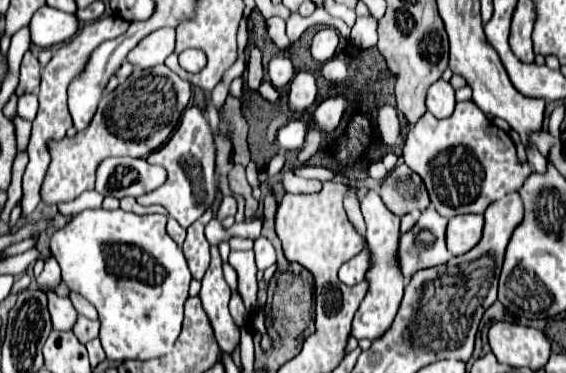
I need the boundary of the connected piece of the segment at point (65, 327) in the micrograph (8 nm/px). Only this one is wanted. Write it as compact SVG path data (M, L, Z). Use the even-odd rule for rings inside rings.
M46 291L48 297L48 311L52 317L52 327L58 331L70 331L76 323L76 309L72 307L68 297L60 297L52 291Z

